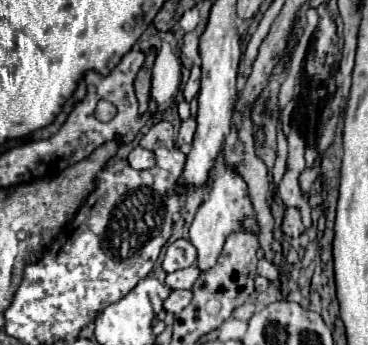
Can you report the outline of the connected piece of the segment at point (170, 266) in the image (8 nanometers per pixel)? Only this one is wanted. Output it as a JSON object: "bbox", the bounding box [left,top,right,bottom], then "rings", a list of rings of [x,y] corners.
{"bbox":[162,240,196,274],"rings":[[[176,240],[174,244],[168,246],[162,268],[170,274],[176,270],[188,268],[192,264],[196,264],[196,248],[192,246],[192,242],[190,240]]]}

